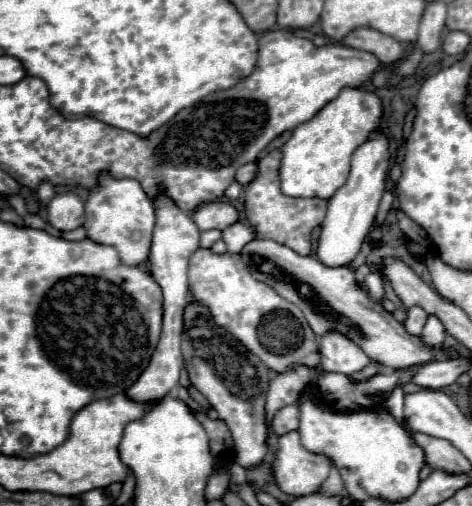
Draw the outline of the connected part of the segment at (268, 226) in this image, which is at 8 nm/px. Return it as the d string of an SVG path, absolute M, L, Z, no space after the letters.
M270 151L266 157L258 161L258 177L246 185L244 189L244 207L246 207L246 217L256 231L258 239L272 239L280 245L290 247L298 255L310 255L312 243L310 243L310 233L314 227L318 227L324 221L326 215L326 205L328 201L324 199L292 199L284 197L280 193L280 181L278 181L278 167L280 167L282 153Z

